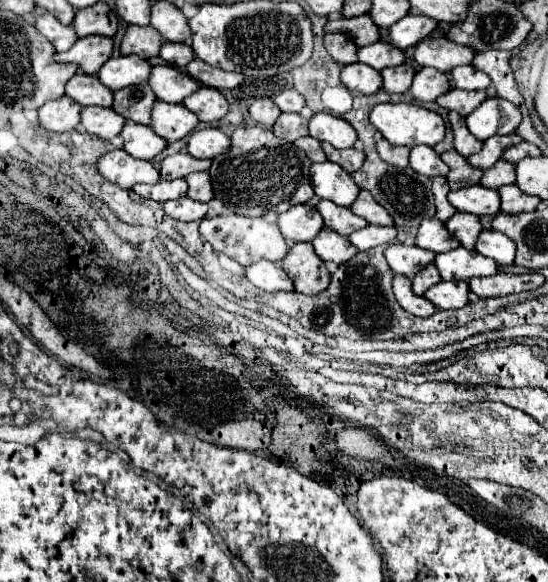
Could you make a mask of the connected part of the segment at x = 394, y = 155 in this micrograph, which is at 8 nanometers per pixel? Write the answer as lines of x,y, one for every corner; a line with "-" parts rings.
379,139
377,151
379,151
381,159
385,159
389,165
395,165
395,167
407,167
409,165
409,151
411,151
409,147
395,147
387,139

